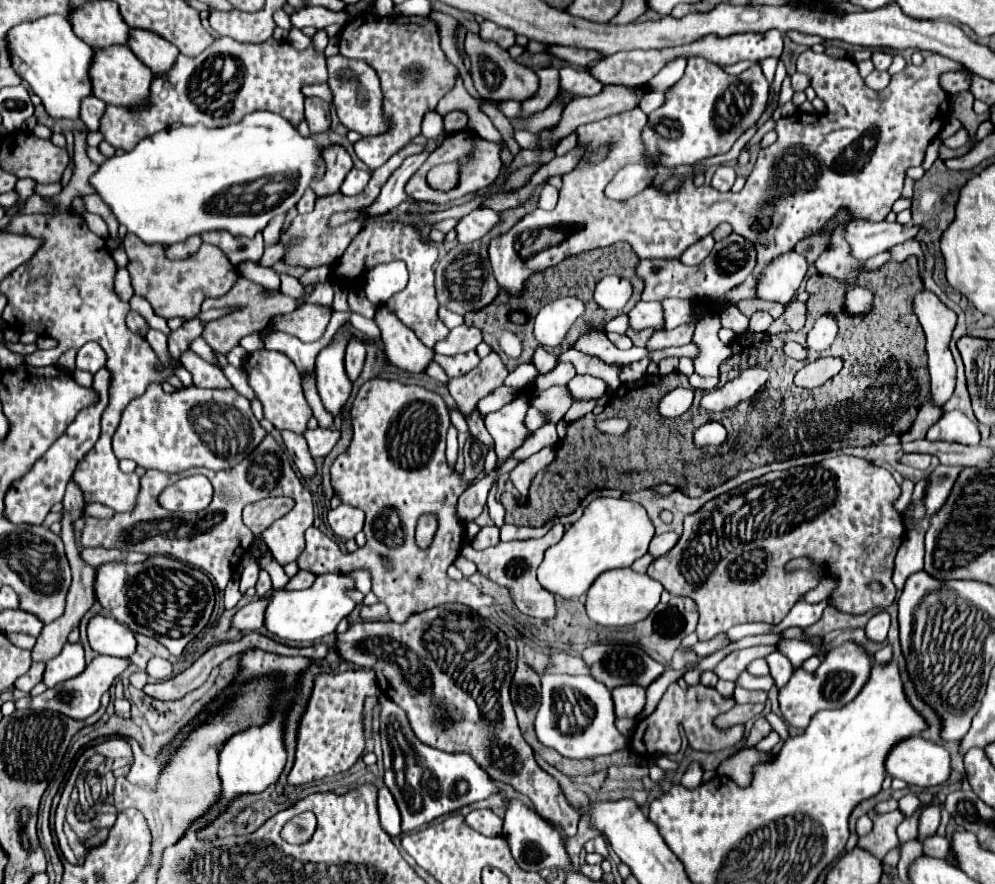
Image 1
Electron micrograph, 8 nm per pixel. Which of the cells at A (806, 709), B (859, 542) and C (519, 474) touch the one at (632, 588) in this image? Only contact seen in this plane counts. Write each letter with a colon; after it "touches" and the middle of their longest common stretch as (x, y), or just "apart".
A: apart
B: touches (656, 580)
C: apart

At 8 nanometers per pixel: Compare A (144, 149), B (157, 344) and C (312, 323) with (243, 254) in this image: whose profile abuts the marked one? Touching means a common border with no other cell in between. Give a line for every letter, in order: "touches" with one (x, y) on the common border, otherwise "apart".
A: touches (229, 232)
B: apart
C: apart

